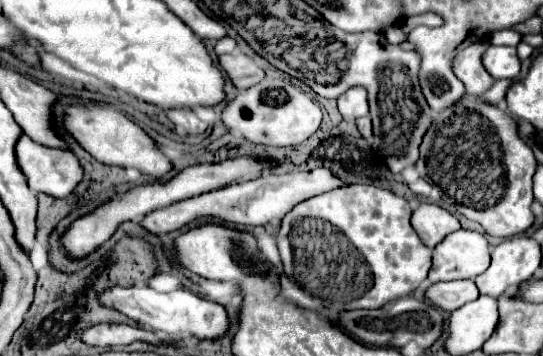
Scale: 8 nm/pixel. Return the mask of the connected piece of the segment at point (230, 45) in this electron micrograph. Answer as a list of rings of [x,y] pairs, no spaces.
[[[227,36],[216,42],[215,52],[218,56],[223,54],[231,53],[237,47],[237,42],[235,39]]]

